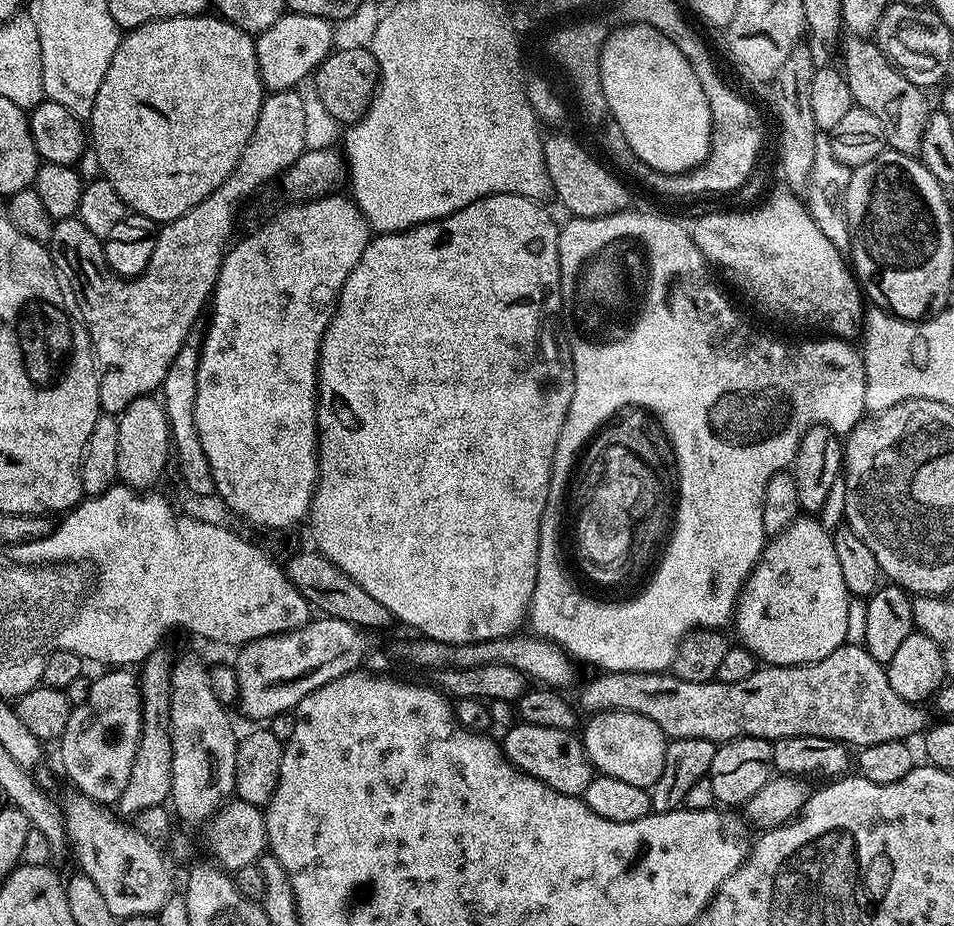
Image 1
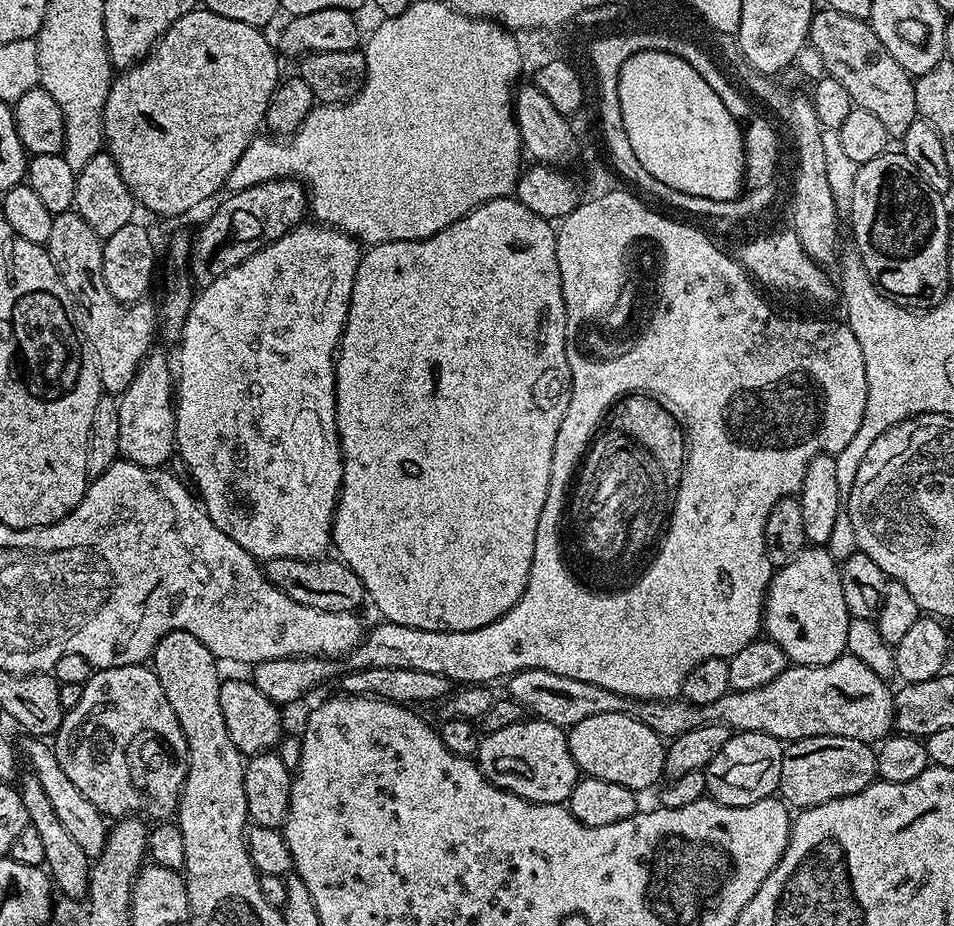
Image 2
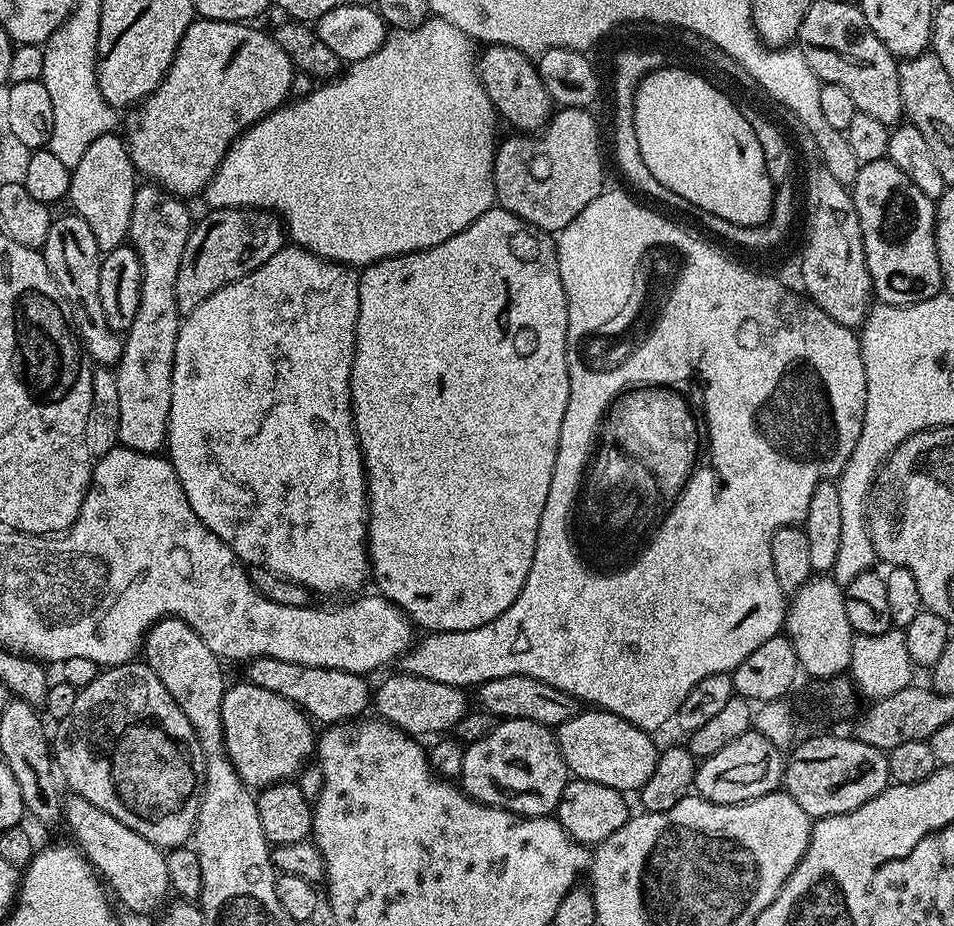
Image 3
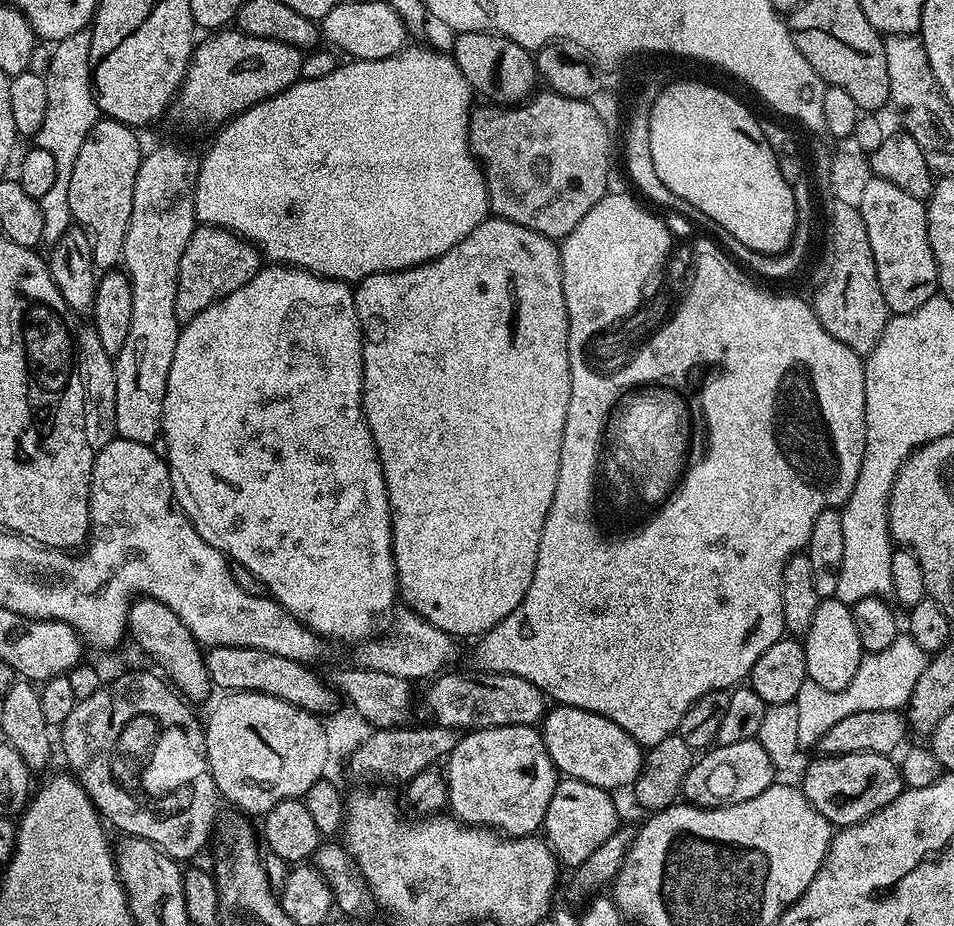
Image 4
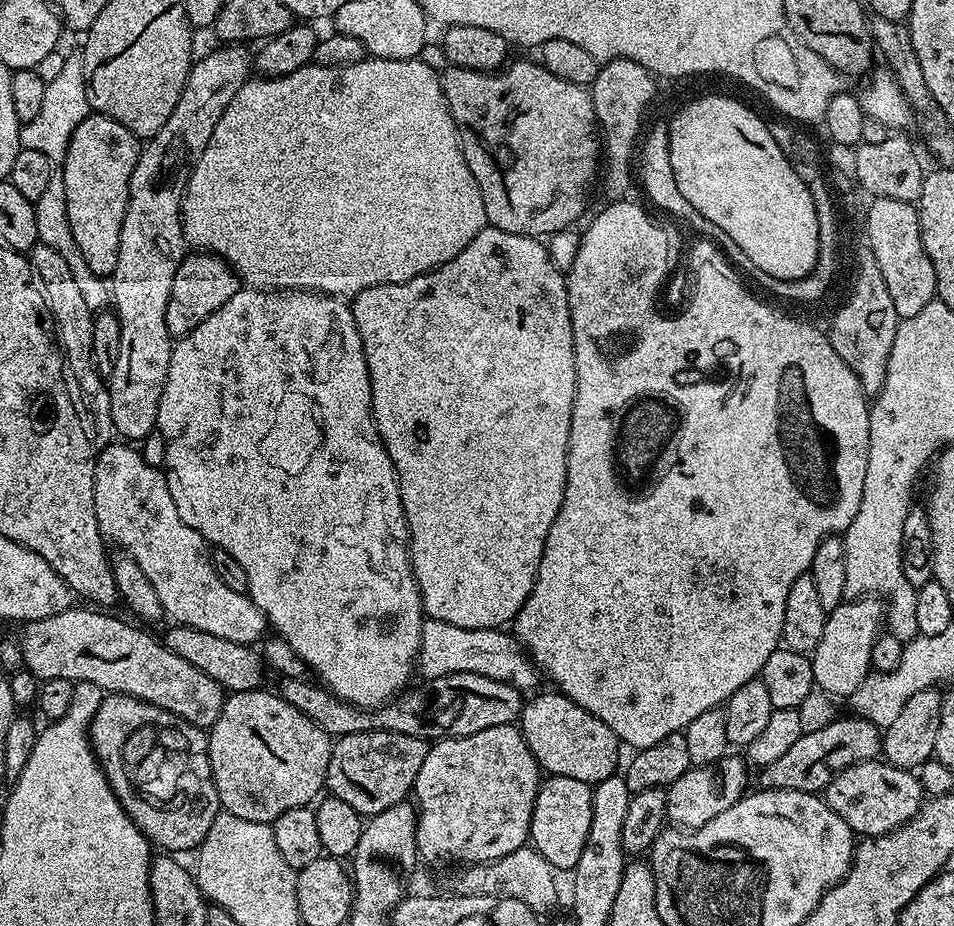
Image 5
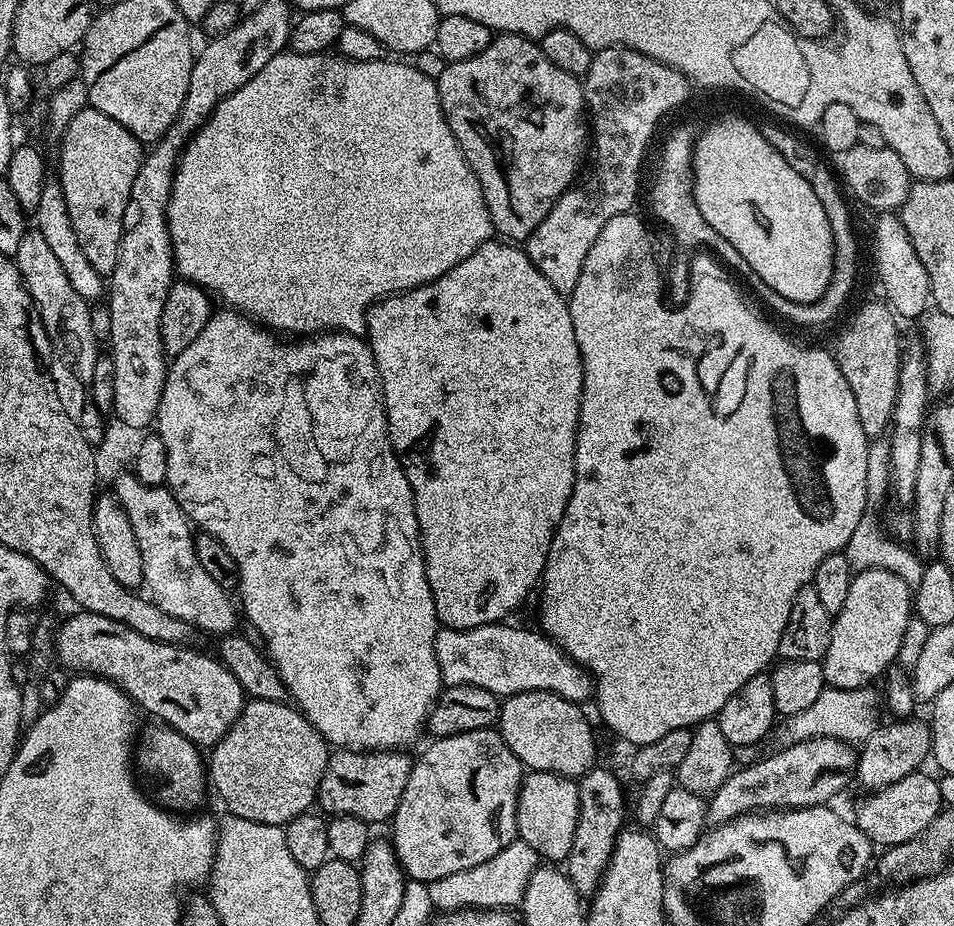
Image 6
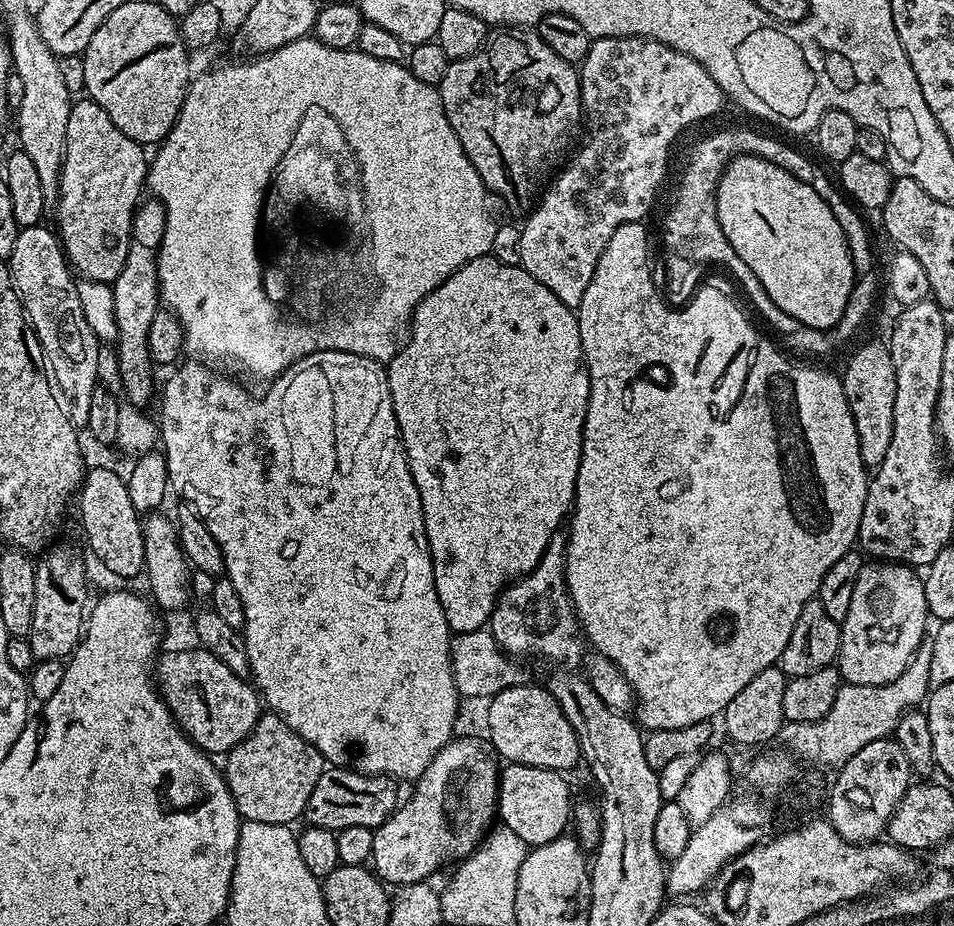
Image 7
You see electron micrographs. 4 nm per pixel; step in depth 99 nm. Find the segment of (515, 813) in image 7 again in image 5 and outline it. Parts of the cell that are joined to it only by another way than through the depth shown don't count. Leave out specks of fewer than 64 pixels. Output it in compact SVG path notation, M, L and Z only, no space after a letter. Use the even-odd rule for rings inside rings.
M545 775L540 781L528 834L531 847L550 862L553 870L574 870L578 858L582 858L582 846L586 846L586 834L590 834L592 789L593 785L578 782L578 778Z

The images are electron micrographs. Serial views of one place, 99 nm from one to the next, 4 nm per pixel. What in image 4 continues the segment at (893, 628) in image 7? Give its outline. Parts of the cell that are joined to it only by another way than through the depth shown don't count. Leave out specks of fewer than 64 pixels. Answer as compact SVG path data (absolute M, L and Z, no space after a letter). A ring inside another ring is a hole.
M835 598L821 599L807 632L802 636L809 680L818 682L818 686L826 686L826 690L842 690L850 678L854 678L854 670L858 670L862 655L855 626L849 605Z

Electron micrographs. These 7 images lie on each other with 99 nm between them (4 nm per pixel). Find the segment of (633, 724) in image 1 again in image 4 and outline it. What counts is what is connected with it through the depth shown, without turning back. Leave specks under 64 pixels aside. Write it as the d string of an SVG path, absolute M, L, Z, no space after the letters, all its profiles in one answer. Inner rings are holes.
M565 704L547 709L542 721L544 745L554 762L557 773L569 780L590 782L609 790L627 789L636 780L644 764L645 749L622 726L593 712L571 708Z

